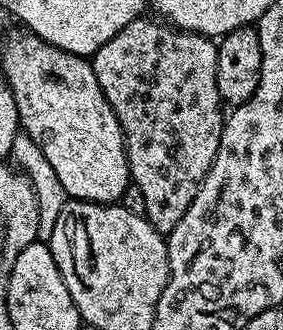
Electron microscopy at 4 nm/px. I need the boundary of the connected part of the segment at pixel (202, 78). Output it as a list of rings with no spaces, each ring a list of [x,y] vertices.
[[[137,19],[122,27],[110,43],[102,43],[90,60],[98,87],[102,87],[102,95],[106,95],[124,132],[130,181],[142,191],[146,202],[143,217],[167,235],[182,223],[214,163],[214,155],[218,155],[226,113],[218,95],[217,42],[201,33],[185,33],[160,19],[144,20]]]

